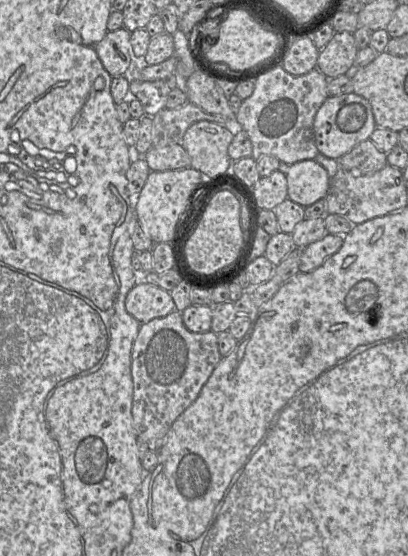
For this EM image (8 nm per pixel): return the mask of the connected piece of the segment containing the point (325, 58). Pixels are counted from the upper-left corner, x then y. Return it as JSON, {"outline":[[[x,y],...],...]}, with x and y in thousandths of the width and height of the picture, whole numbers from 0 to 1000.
{"outline":[[[821,58],[804,79],[782,90],[775,122],[804,142],[860,131],[875,94],[865,59]]]}

